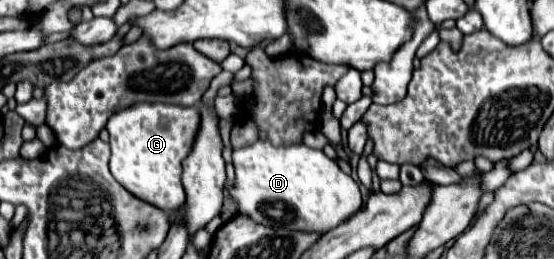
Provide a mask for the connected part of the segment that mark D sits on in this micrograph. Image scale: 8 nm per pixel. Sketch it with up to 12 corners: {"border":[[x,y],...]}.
{"border":[[304,143],[234,149],[240,213],[320,231],[362,207],[356,181]]}

